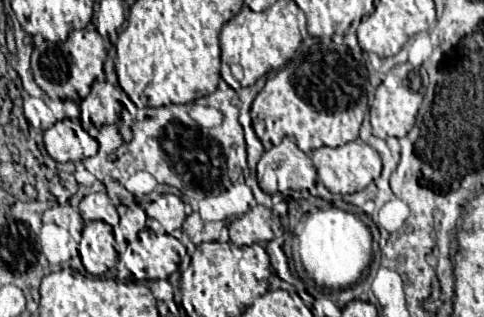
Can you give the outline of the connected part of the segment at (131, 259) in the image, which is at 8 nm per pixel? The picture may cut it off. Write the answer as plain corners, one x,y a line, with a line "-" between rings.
149,229
138,234
136,241
130,243
118,258
117,279
157,280
167,279
178,270
175,258
180,258
176,250
186,250
184,245
171,235
156,235

